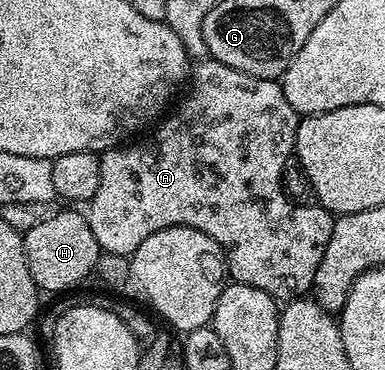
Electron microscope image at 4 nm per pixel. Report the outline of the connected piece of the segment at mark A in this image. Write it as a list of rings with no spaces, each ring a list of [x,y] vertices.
[[[210,56],[196,61],[190,67],[189,85],[186,90],[182,95],[182,98],[184,97],[183,114],[175,114],[172,118],[164,117],[146,135],[148,138],[144,142],[135,140],[130,144],[120,144],[102,151],[99,159],[101,185],[97,188],[97,192],[92,196],[85,210],[87,223],[89,228],[93,228],[93,236],[97,236],[100,251],[104,254],[130,256],[137,248],[141,248],[141,240],[153,236],[153,232],[161,232],[165,228],[173,228],[174,226],[188,226],[189,228],[197,228],[197,232],[205,232],[205,236],[212,238],[223,249],[223,259],[227,261],[227,273],[231,282],[252,286],[276,300],[294,300],[306,295],[314,287],[317,267],[321,265],[321,256],[325,256],[325,244],[329,244],[329,236],[333,236],[335,218],[331,211],[324,210],[318,204],[300,206],[298,202],[291,201],[287,197],[287,193],[283,191],[283,169],[295,153],[295,137],[301,116],[293,108],[293,104],[289,104],[289,100],[285,100],[285,92],[278,81],[249,76],[245,72],[237,72],[237,68],[229,68]]]

